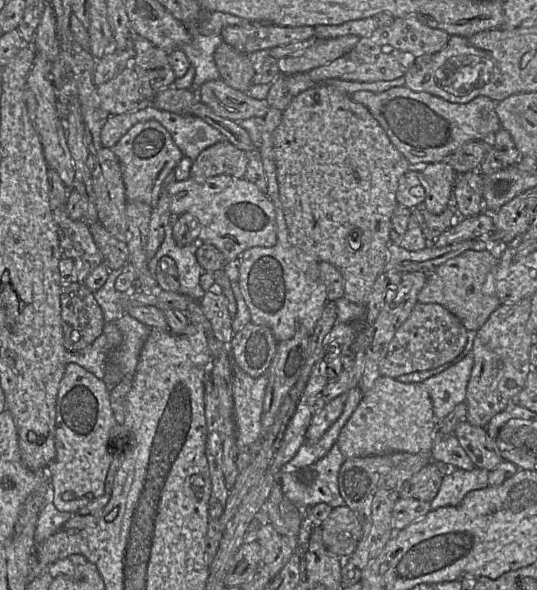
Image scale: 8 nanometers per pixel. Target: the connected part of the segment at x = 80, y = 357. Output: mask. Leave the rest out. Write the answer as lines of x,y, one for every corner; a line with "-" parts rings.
105,334
100,335
90,346
78,350
67,351
66,364
76,363
94,374
99,379
104,379
108,360
108,342

